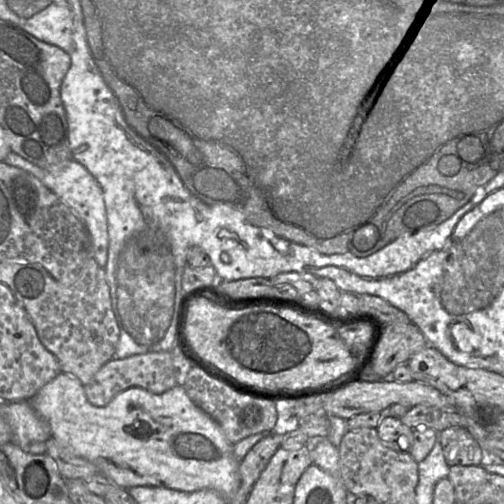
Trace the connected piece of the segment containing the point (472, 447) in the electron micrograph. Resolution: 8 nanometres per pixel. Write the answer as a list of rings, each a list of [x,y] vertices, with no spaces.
[[[454,426],[438,433],[447,464],[451,466],[481,465],[484,453],[465,428]]]

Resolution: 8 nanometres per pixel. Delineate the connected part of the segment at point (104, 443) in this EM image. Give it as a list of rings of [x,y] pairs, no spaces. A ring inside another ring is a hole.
[[[60,372],[28,402],[49,424],[53,439],[76,456],[93,463],[101,475],[121,488],[164,487],[181,492],[212,489],[226,499],[239,486],[240,461],[233,455],[233,445],[218,424],[187,397],[182,386],[176,385],[161,394],[129,388],[117,394],[106,406],[95,407],[88,402],[84,386],[77,378]]]

